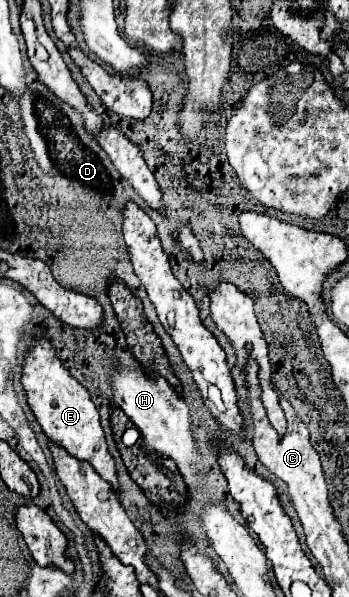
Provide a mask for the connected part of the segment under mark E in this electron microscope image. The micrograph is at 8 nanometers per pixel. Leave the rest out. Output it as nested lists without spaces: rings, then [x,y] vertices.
[[[36,338],[24,356],[22,364],[22,388],[26,392],[26,400],[30,410],[34,412],[38,424],[42,426],[44,434],[68,450],[68,454],[90,462],[90,466],[104,478],[110,480],[116,488],[116,466],[112,462],[112,456],[106,448],[104,432],[100,426],[98,410],[94,408],[90,394],[76,378],[70,376],[70,372],[64,368],[62,360],[58,358],[54,346],[50,340]]]

